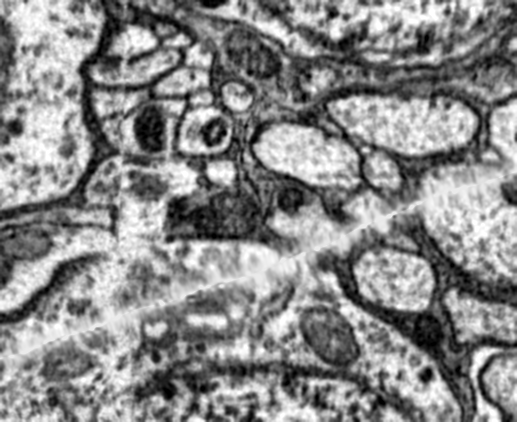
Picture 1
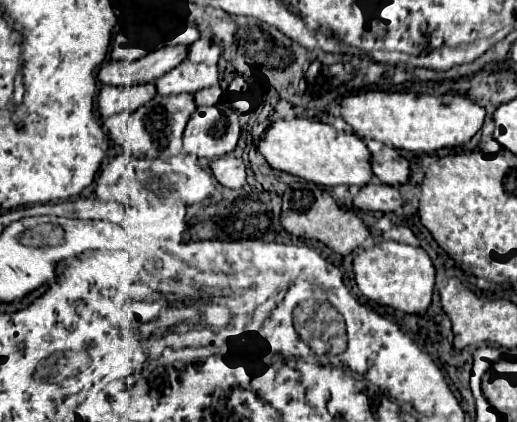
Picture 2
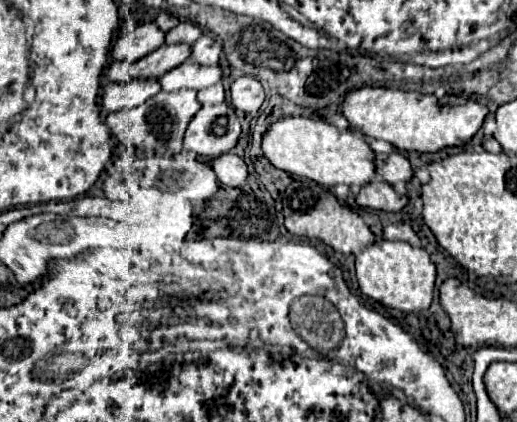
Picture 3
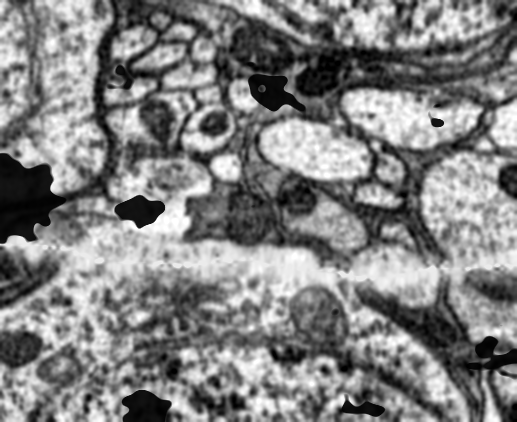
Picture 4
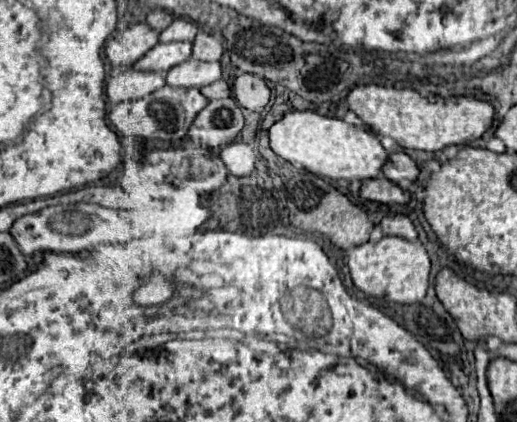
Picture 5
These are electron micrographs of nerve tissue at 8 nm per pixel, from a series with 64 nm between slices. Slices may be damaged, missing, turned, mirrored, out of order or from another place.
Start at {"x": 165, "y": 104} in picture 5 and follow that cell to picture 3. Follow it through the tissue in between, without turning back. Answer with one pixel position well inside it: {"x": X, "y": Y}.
{"x": 165, "y": 116}

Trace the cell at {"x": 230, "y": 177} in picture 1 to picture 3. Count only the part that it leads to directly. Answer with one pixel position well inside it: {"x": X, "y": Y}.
{"x": 231, "y": 169}

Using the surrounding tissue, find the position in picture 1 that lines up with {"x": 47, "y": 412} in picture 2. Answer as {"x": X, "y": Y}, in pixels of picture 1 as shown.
{"x": 50, "y": 411}

